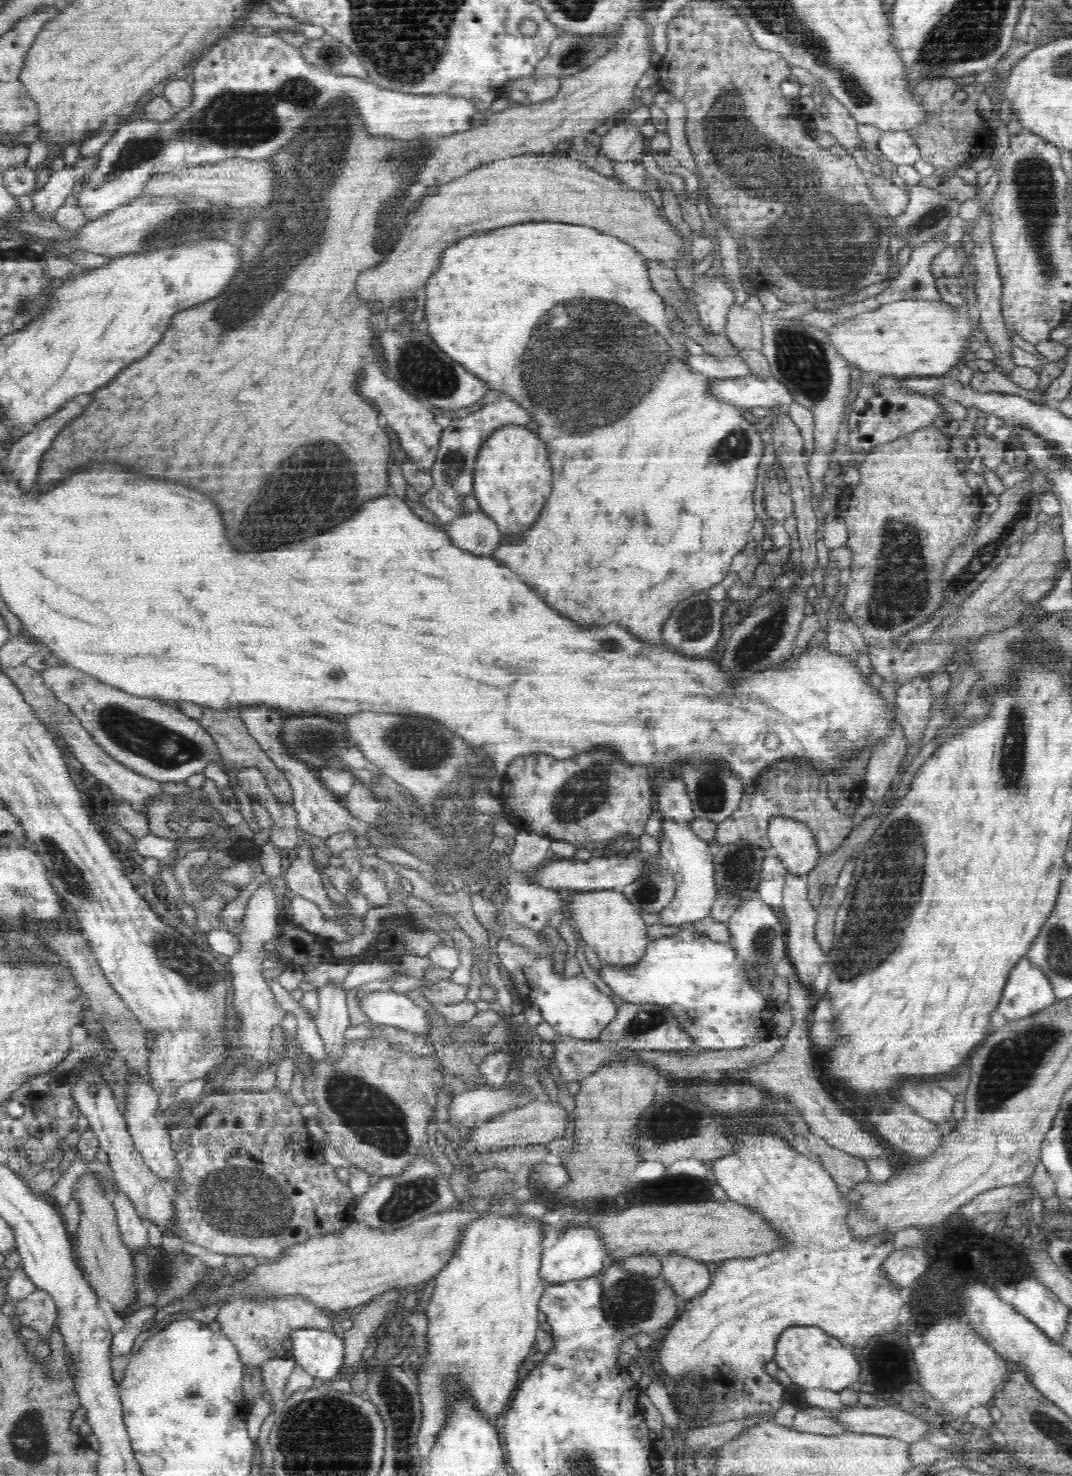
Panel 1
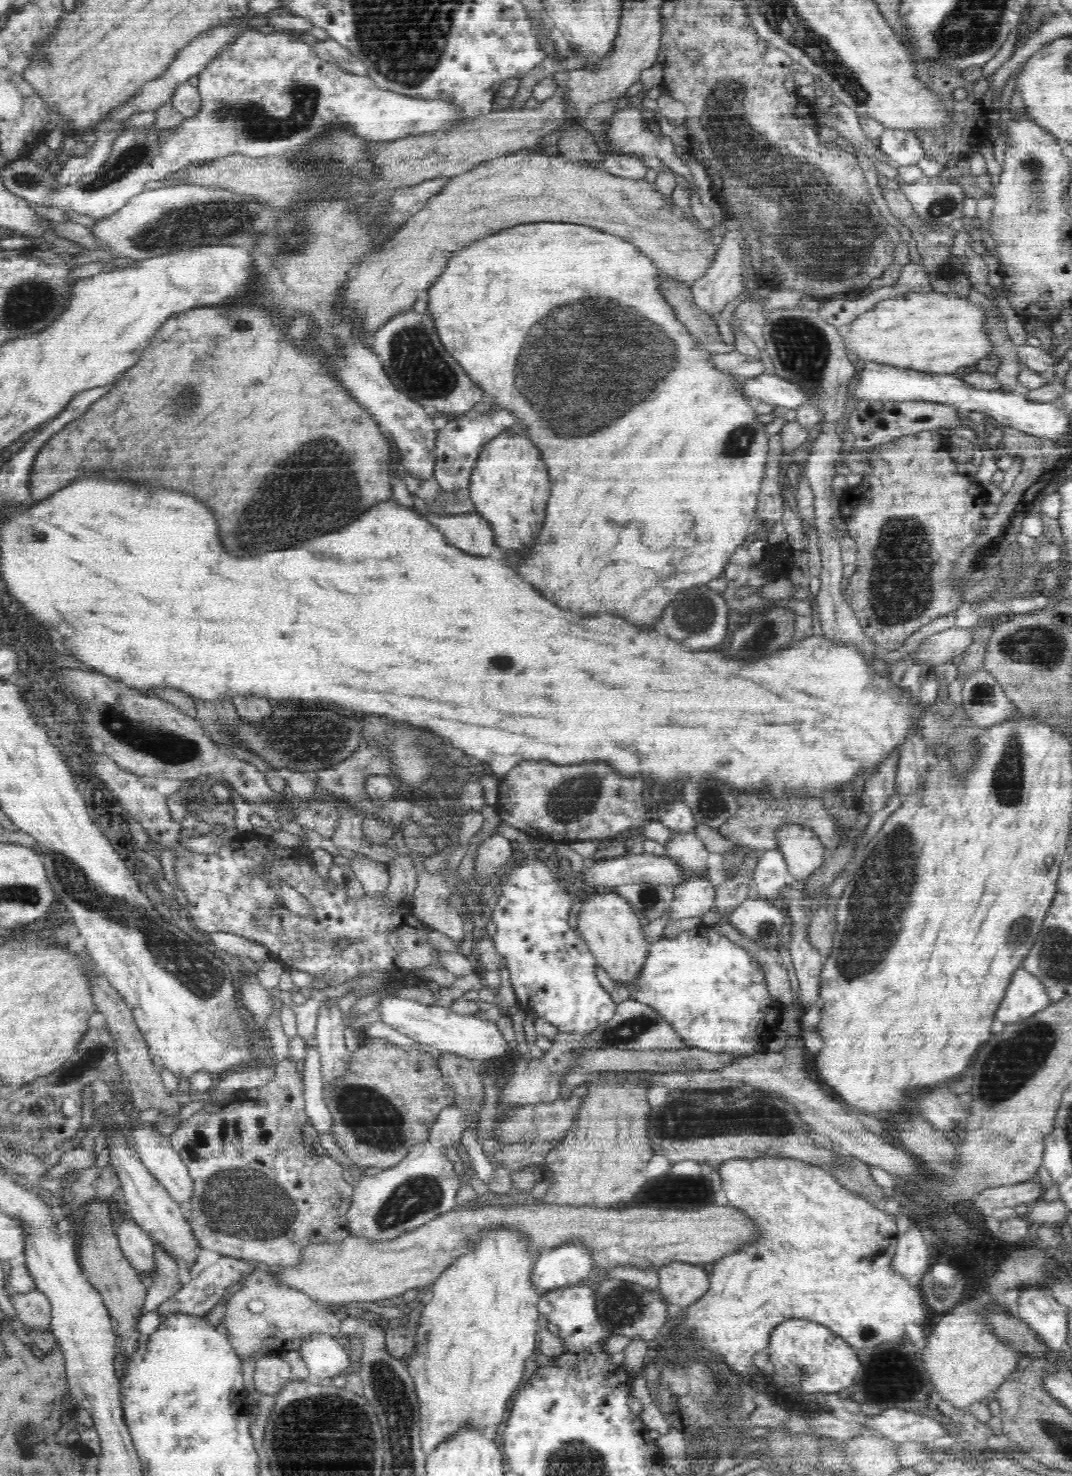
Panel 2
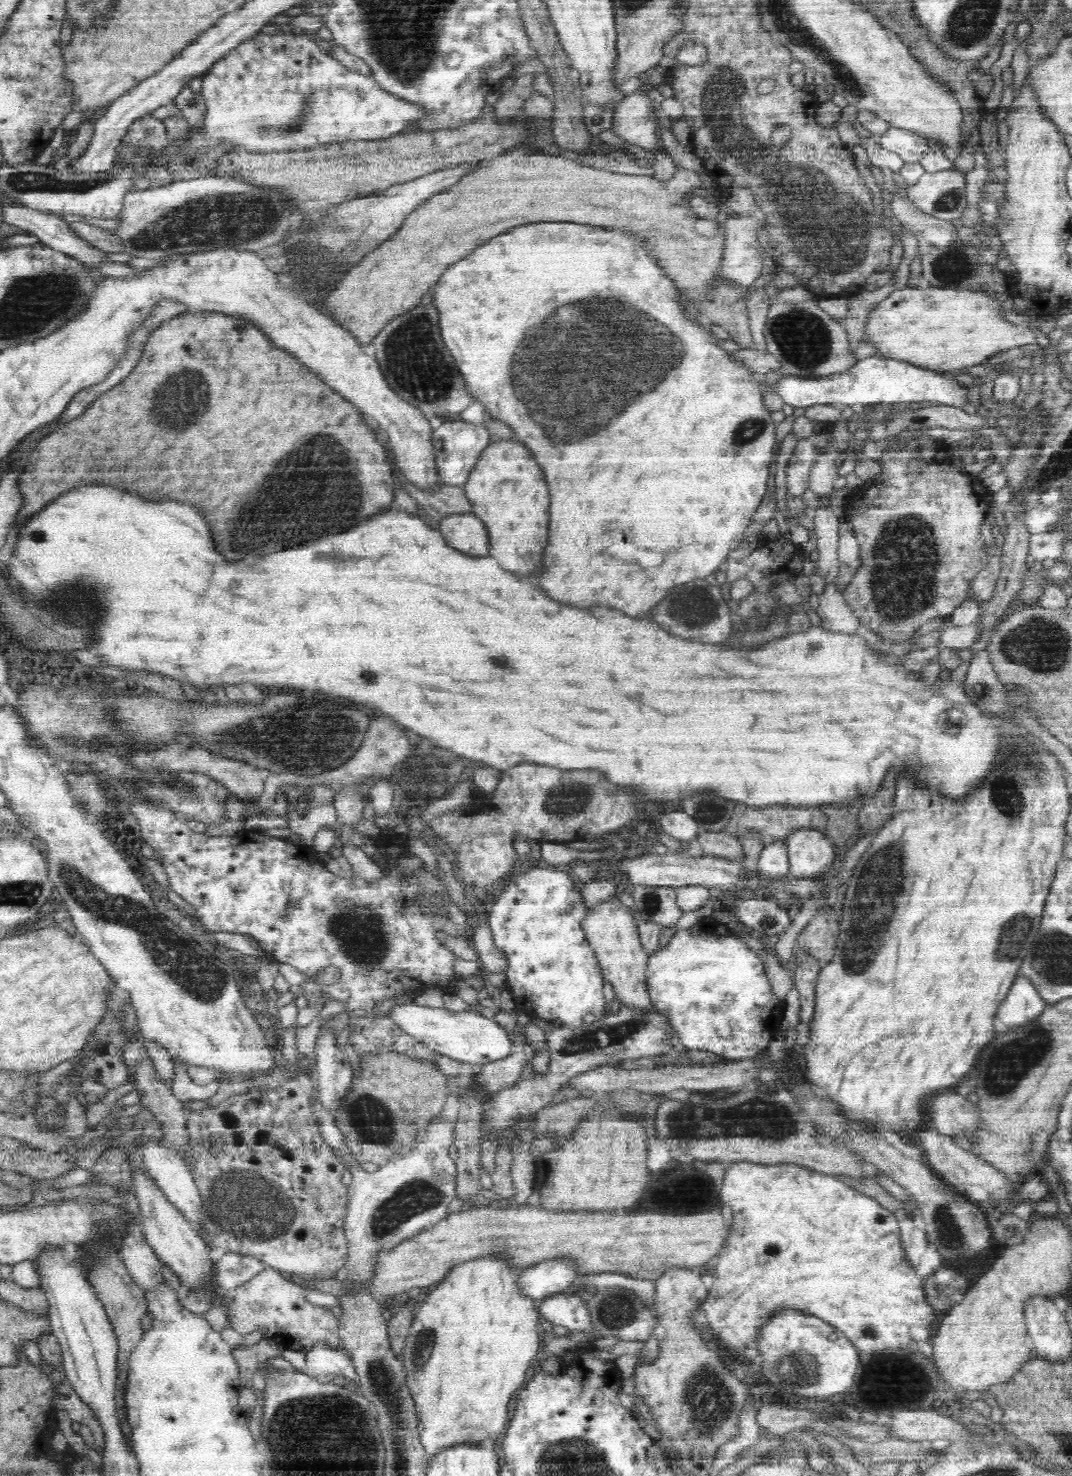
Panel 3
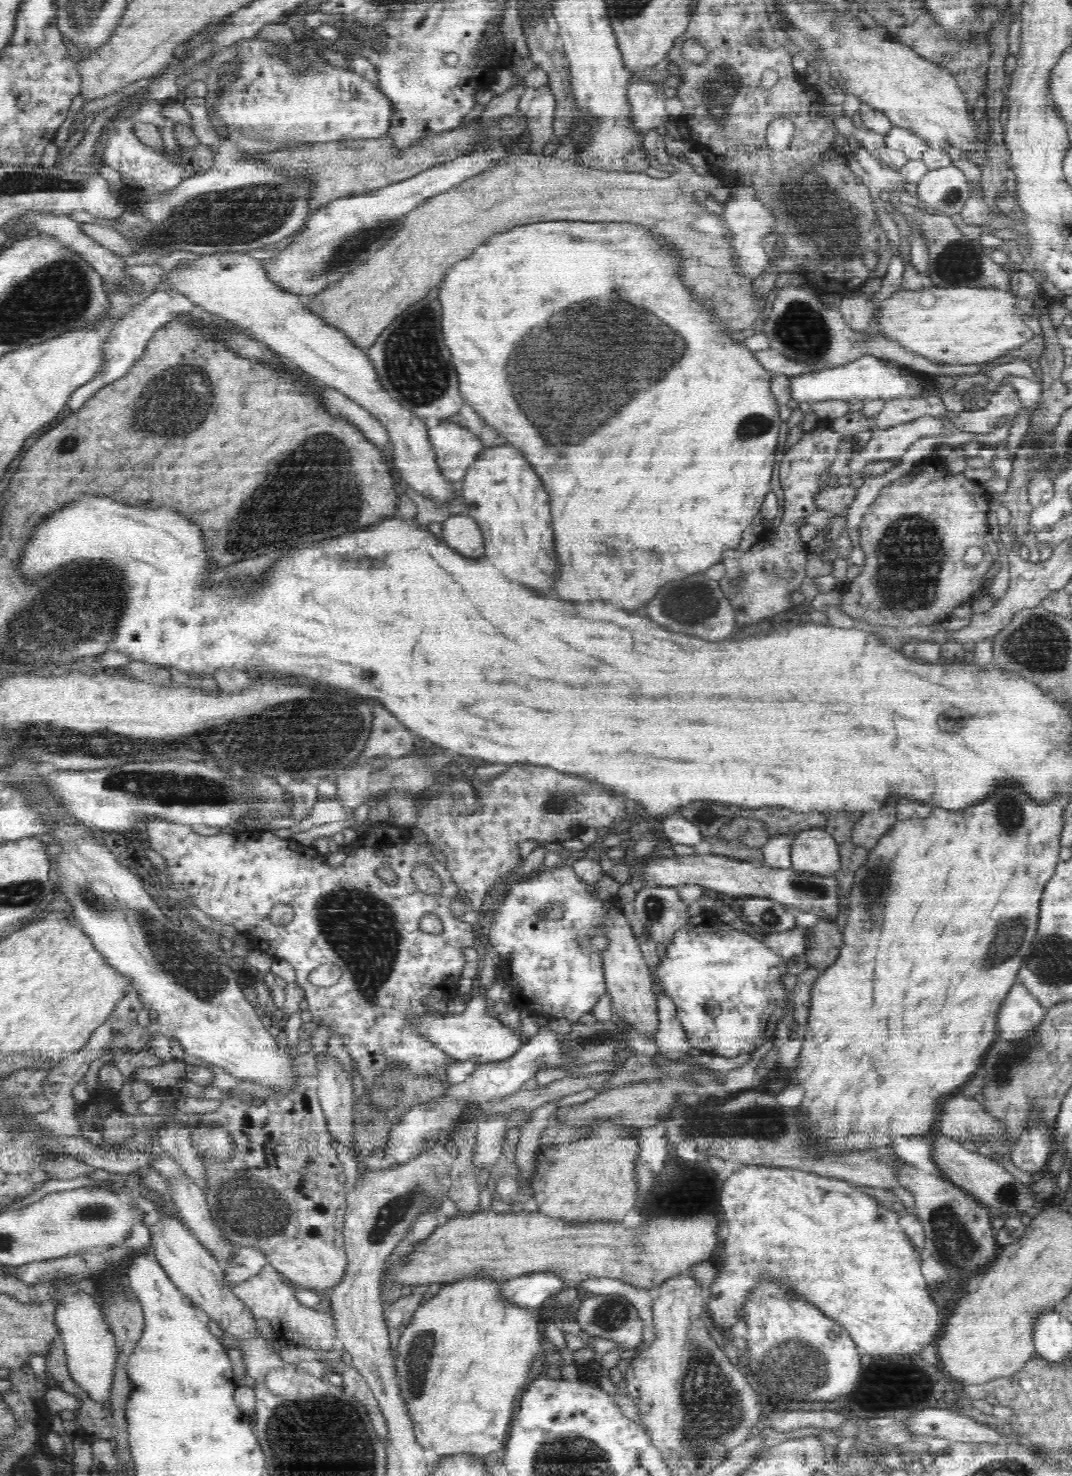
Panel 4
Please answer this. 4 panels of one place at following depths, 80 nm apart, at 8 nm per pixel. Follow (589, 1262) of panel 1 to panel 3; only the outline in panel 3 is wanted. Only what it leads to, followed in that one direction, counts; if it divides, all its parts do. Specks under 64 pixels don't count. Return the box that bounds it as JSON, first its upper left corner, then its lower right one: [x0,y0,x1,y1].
[516,1261,576,1302]

